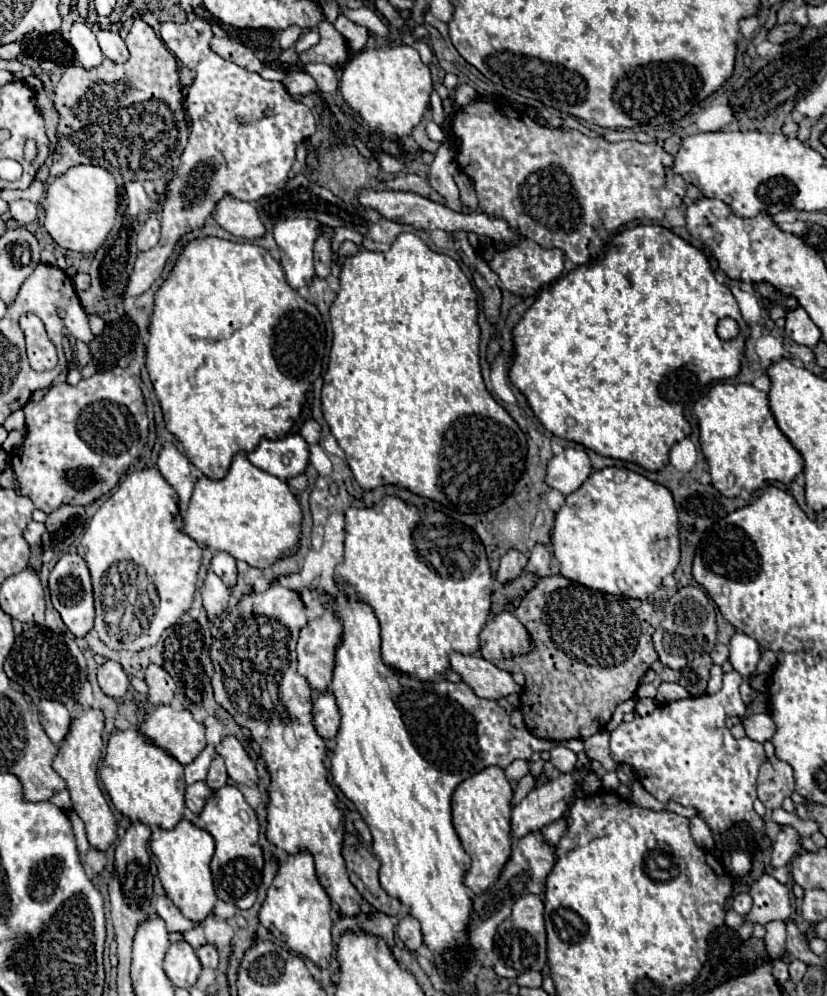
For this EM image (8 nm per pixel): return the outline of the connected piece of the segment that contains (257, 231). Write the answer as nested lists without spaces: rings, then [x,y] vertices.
[[[225,195],[221,201],[217,201],[211,219],[235,237],[255,239],[265,233],[255,207],[247,201],[235,199],[233,195]]]

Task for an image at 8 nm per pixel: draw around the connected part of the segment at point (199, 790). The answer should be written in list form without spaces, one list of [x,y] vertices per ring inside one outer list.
[[[197,781],[193,785],[187,785],[187,791],[185,791],[185,805],[193,811],[193,813],[199,813],[205,805],[205,801],[209,799],[211,795],[211,789],[205,785],[205,781]]]

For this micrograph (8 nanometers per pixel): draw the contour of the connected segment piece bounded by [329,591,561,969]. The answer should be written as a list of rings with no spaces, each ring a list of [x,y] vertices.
[[[343,591],[329,595],[329,599],[343,625],[343,635],[335,649],[333,681],[329,685],[341,715],[331,757],[331,775],[371,829],[373,853],[381,863],[381,887],[411,907],[411,915],[421,923],[425,945],[431,949],[435,965],[443,969],[443,959],[453,957],[453,947],[465,943],[465,927],[471,913],[471,893],[463,885],[471,857],[461,847],[451,823],[453,789],[483,767],[497,765],[505,769],[515,759],[529,761],[535,751],[551,751],[561,743],[539,739],[527,729],[513,727],[509,713],[497,701],[473,695],[465,683],[425,681],[423,687],[423,681],[387,667],[381,659],[381,629],[371,605],[351,599]]]

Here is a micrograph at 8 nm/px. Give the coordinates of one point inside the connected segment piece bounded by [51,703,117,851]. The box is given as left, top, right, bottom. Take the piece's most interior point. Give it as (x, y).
(79, 753)

